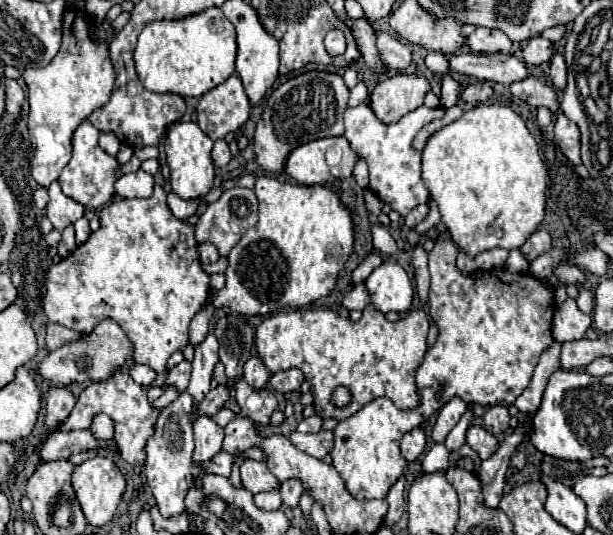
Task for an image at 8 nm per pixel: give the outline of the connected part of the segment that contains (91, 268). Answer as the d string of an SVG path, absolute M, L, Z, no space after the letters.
M154 185L154 193L148 199L116 199L104 205L98 211L98 219L100 229L48 271L44 295L48 323L90 333L100 321L112 319L132 341L132 359L162 373L170 355L184 351L188 345L188 325L210 299L210 275L198 259L194 225L172 215L166 203L166 191L160 185Z

